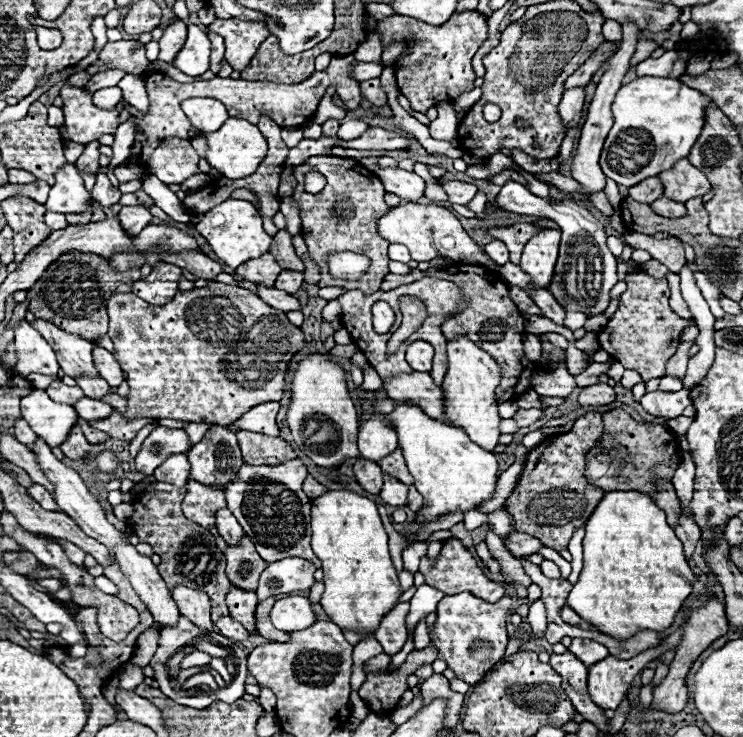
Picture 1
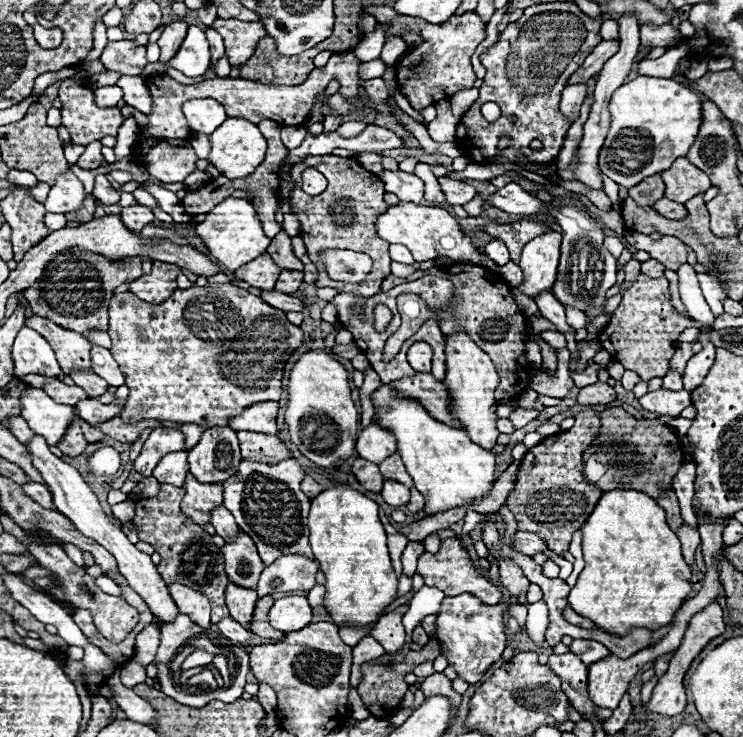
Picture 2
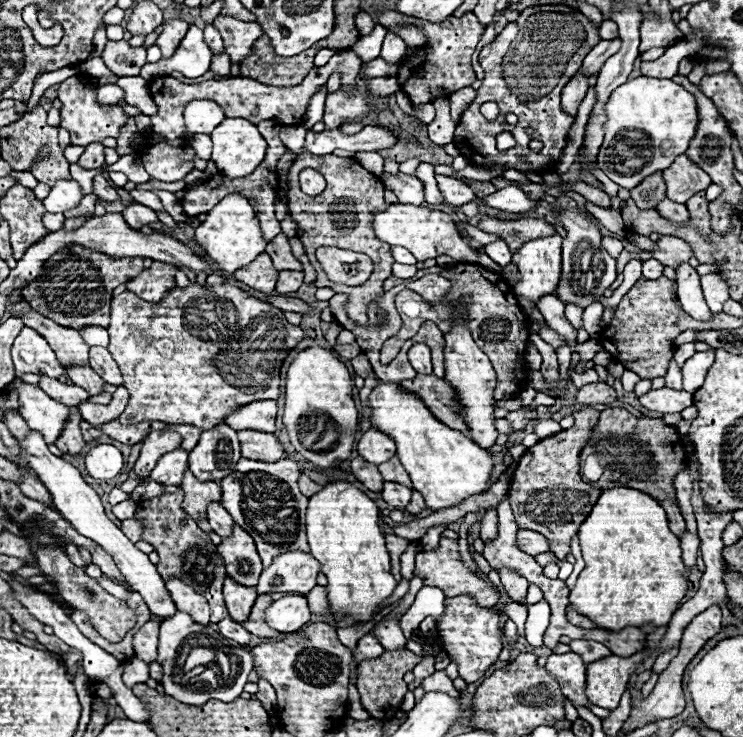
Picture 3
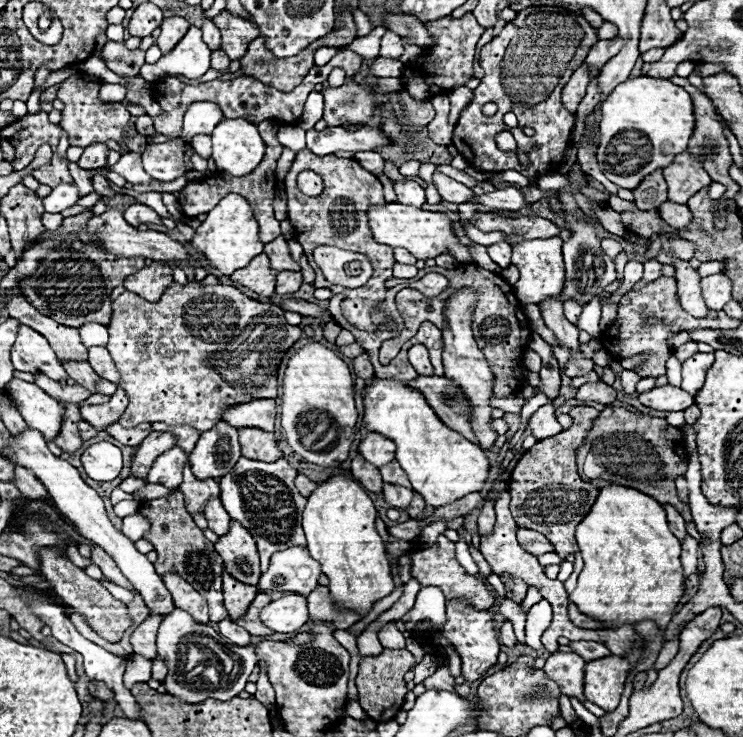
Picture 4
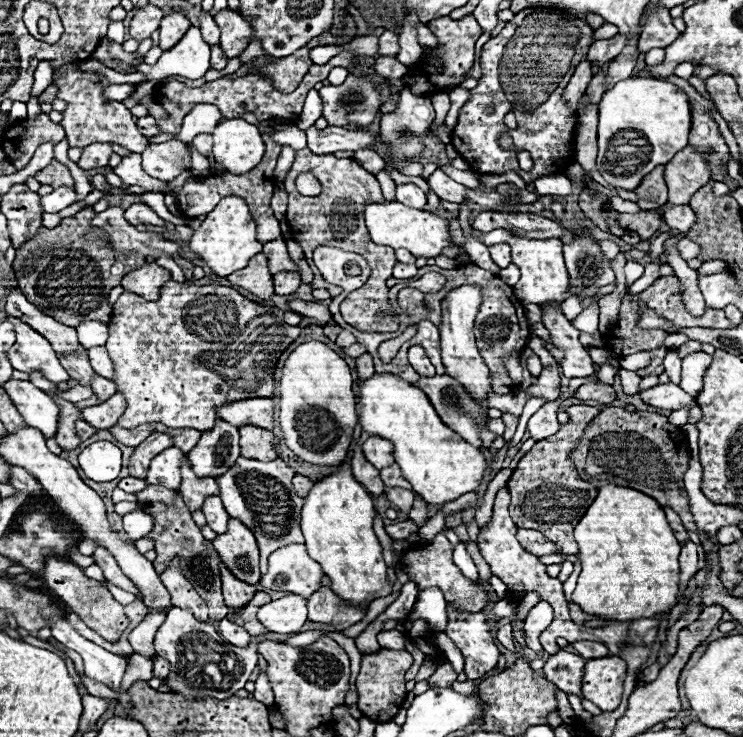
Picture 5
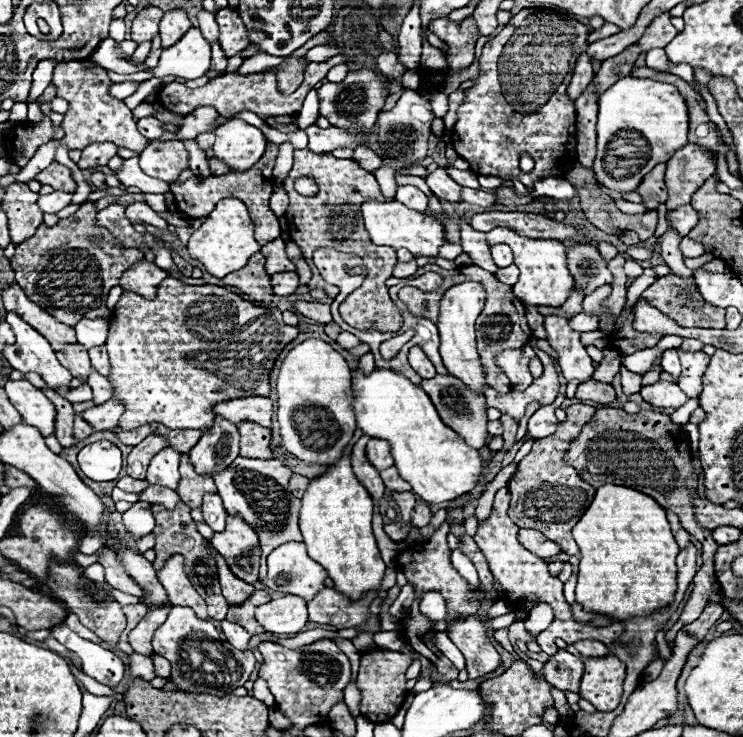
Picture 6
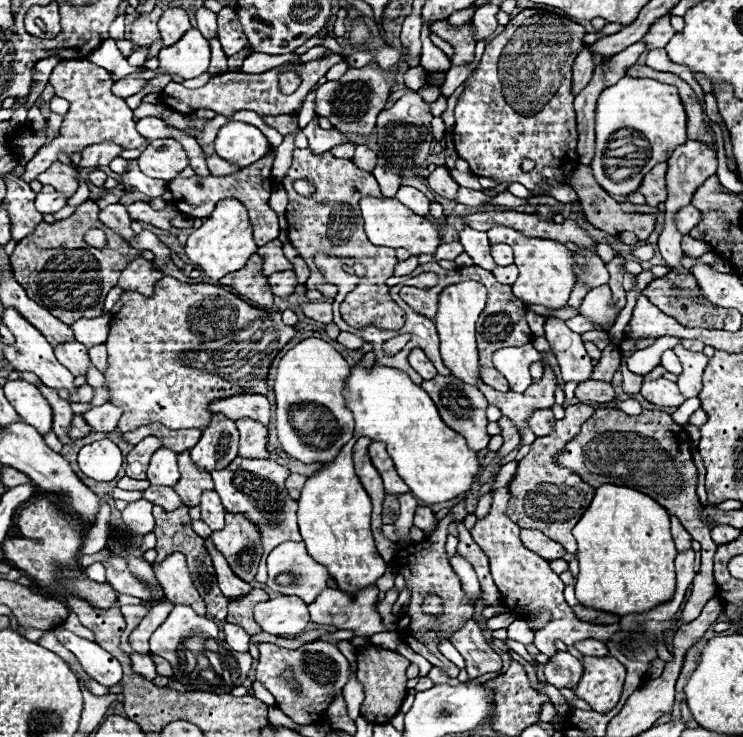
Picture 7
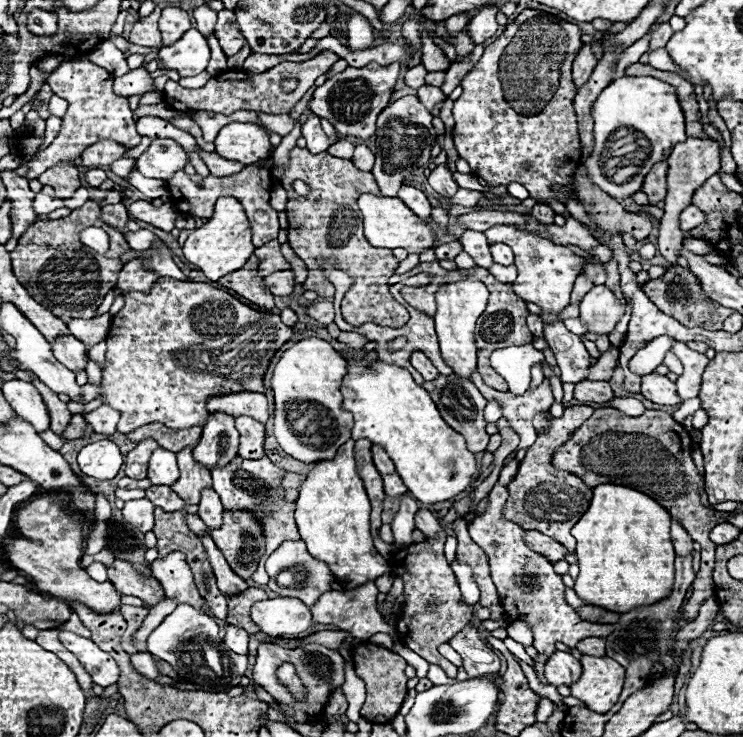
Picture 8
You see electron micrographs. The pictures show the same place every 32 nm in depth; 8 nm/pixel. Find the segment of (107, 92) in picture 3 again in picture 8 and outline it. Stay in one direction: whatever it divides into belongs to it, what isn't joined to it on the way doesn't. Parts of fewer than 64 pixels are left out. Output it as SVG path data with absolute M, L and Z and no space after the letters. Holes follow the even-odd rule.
M136 68L126 72L124 76L114 78L114 92L120 96L142 96L146 92L156 92L154 78L148 74L146 68Z

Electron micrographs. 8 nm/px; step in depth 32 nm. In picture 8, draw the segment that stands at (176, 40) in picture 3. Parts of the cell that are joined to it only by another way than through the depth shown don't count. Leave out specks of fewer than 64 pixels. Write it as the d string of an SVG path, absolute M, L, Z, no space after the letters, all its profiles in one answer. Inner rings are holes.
M168 6L162 10L160 32L162 32L164 44L176 42L188 28L190 28L190 16L186 10L174 8L174 6Z

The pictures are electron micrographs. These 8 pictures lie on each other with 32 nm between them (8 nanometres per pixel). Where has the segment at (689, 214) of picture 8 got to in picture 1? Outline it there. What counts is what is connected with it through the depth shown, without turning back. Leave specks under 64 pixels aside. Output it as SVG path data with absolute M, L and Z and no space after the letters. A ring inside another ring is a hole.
M660 198L656 200L656 204L650 204L652 210L664 218L680 218L686 214L686 208L684 204L680 202L674 202L674 200L668 200L668 198Z

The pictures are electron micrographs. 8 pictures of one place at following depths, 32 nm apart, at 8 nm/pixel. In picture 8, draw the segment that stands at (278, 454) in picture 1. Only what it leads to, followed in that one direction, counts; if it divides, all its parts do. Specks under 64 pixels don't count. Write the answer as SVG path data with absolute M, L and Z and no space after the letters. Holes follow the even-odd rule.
M250 416L236 418L236 428L240 432L238 456L262 458L264 456L264 424L252 420Z

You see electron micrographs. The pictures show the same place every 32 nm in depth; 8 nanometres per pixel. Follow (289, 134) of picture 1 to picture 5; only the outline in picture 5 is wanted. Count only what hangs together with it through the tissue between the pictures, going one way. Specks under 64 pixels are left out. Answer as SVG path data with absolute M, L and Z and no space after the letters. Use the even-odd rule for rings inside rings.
M292 126L288 130L272 130L271 137L280 145L289 145L295 151L306 148L307 139L305 131L300 130L297 126Z

